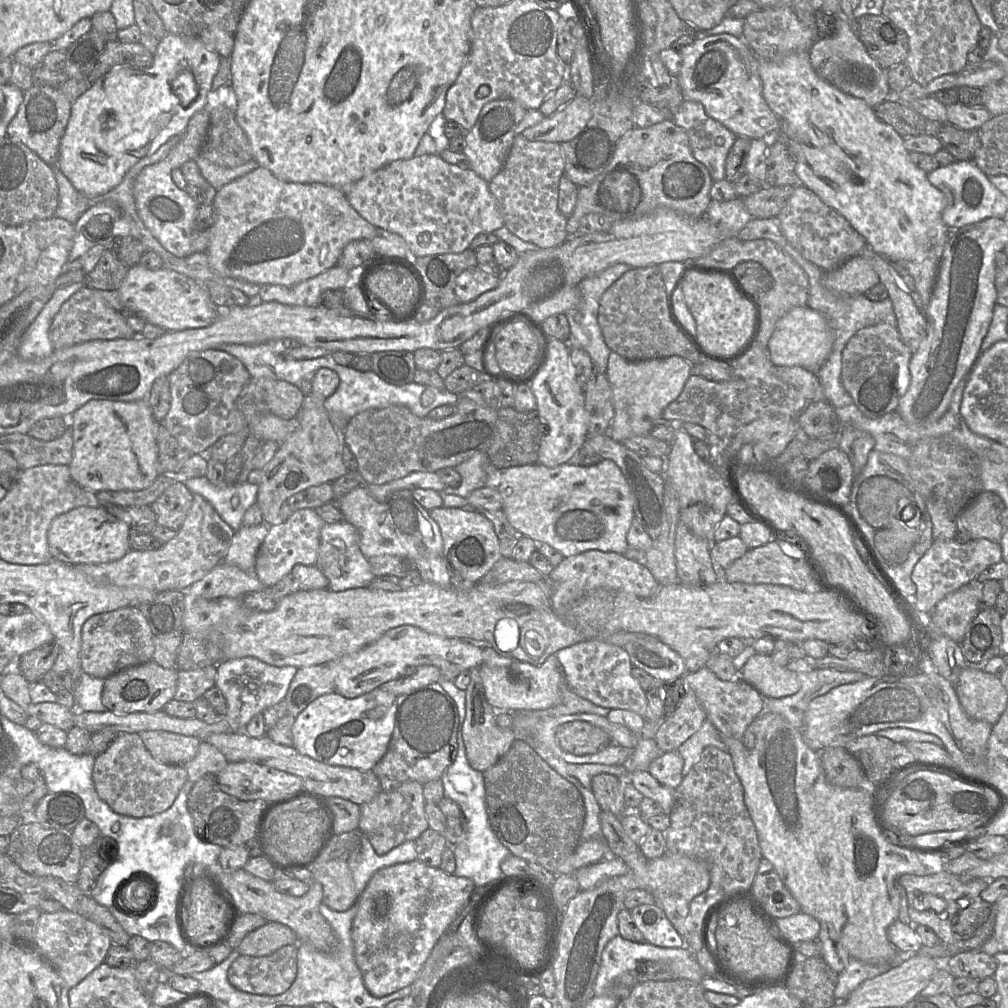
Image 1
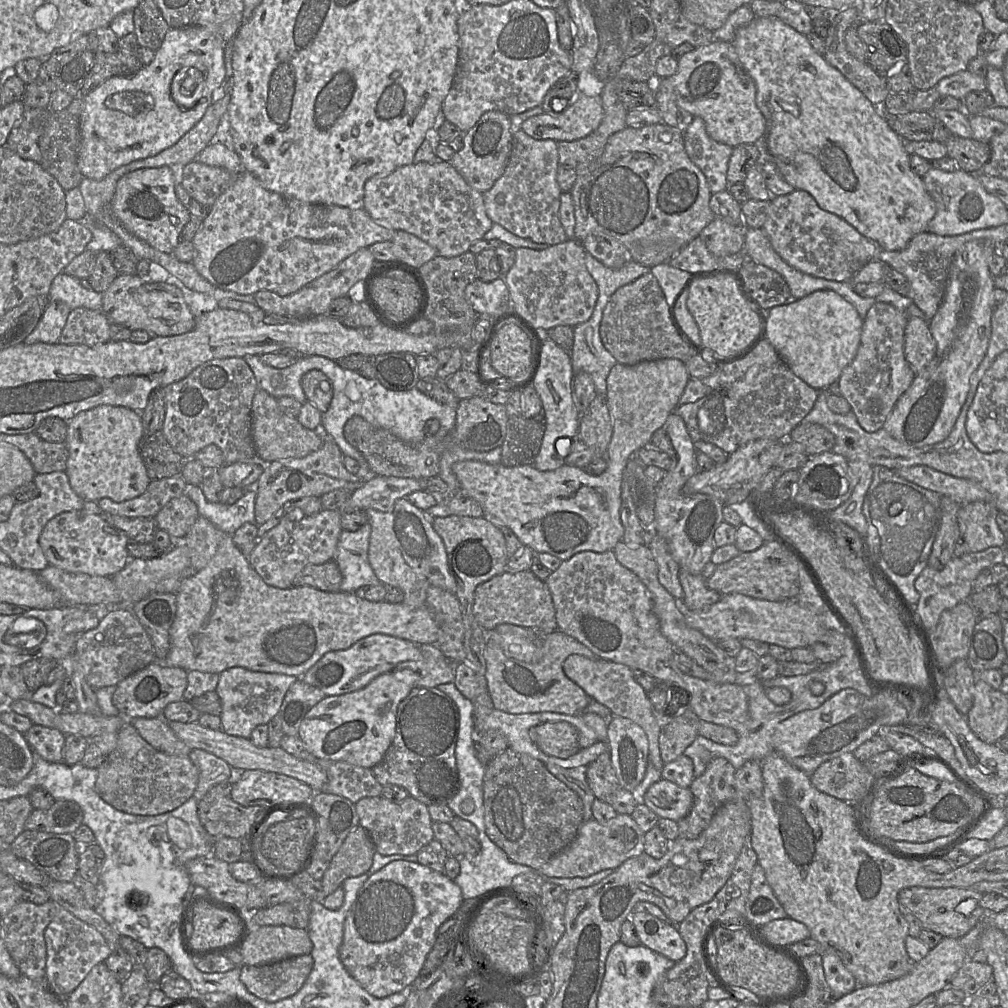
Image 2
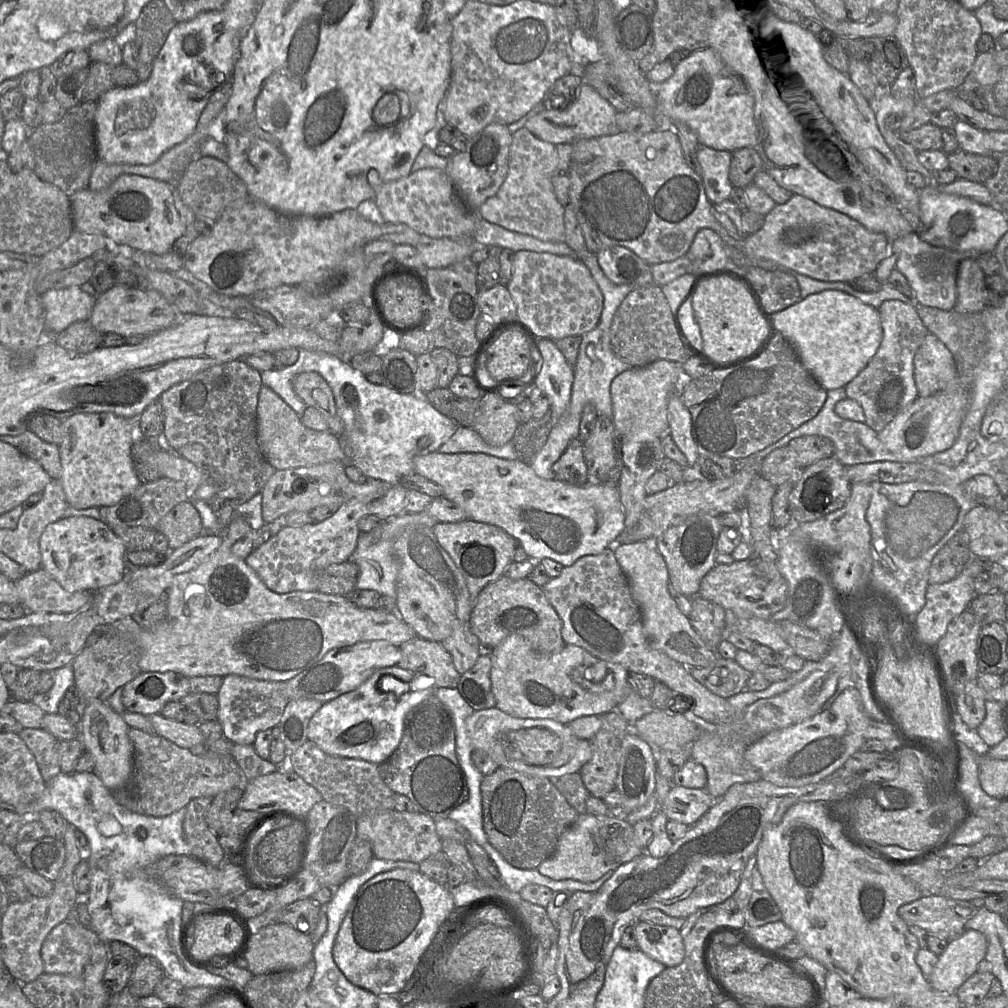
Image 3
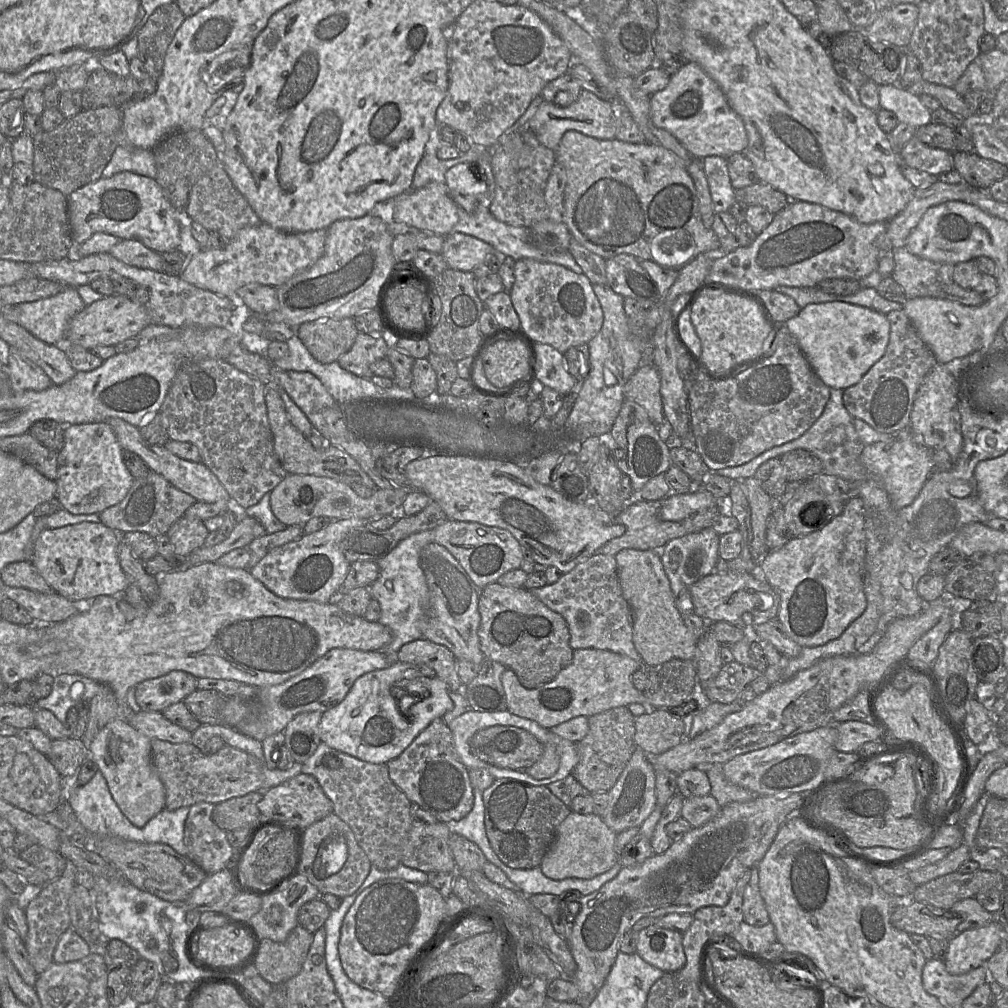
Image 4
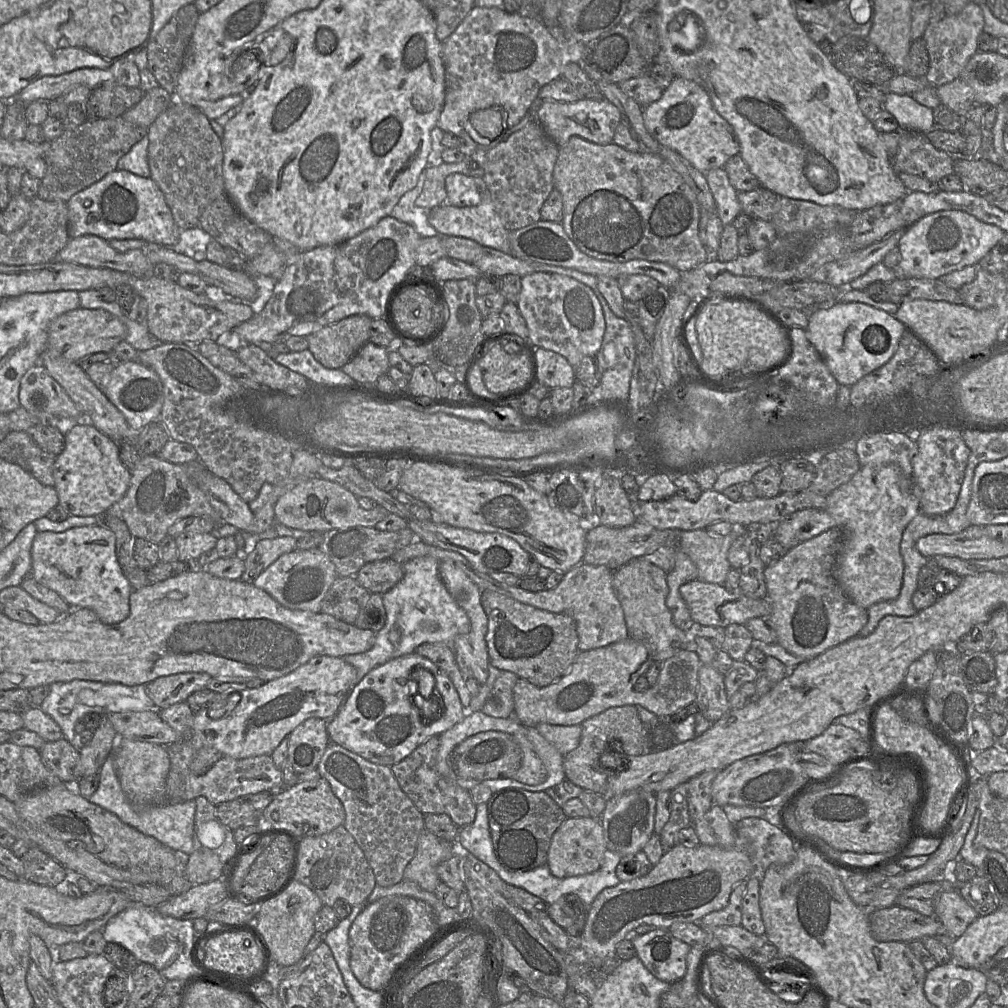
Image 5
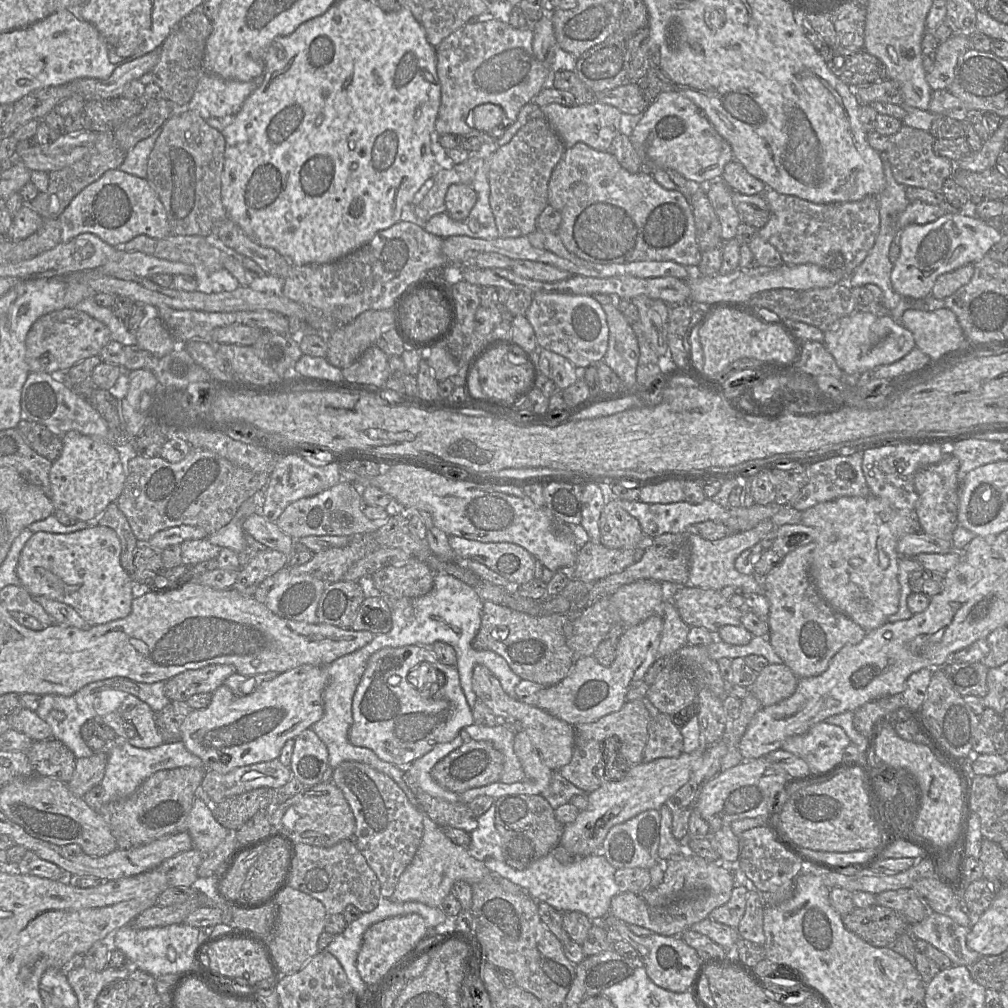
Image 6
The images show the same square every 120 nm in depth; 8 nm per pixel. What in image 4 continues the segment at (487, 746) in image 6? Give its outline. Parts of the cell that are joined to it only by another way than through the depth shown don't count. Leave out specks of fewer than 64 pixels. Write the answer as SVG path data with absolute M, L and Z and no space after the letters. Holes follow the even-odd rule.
M492 726L475 733L470 746L478 757L494 766L523 771L538 762L544 753L543 744L530 732L514 726Z

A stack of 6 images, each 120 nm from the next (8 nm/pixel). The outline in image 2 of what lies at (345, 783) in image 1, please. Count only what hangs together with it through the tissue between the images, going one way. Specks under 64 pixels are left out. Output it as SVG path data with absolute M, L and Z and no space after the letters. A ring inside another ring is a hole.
M167 721L167 724L176 737L191 750L201 749L211 753L224 760L234 771L263 770L273 772L295 778L310 786L314 792L324 792L326 790L328 777L322 768L315 763L289 754L281 746L276 748L269 746L260 748L255 746L250 739L231 736L222 730L211 730L201 726L197 722L181 723Z

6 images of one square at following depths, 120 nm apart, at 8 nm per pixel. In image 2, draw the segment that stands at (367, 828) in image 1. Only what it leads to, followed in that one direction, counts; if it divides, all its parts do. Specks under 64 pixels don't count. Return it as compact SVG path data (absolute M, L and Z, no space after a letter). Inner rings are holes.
M383 795L378 797L365 797L356 804L359 826L370 835L376 851L384 856L394 854L414 855L434 839L432 819L428 807L412 796L401 802L393 802Z

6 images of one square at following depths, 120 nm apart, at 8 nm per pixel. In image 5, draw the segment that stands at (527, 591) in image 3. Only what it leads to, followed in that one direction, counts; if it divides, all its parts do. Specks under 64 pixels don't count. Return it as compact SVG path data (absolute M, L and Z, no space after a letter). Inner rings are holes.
M492 590L482 591L481 604L488 620L485 640L493 667L513 672L538 687L550 685L568 672L579 652L576 623L570 615L541 610Z

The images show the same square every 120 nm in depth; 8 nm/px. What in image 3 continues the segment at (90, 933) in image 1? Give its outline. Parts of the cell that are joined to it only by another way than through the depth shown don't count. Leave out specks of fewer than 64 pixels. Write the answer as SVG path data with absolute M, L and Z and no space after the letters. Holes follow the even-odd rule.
M64 921L51 930L42 945L44 973L83 977L90 950L86 938Z

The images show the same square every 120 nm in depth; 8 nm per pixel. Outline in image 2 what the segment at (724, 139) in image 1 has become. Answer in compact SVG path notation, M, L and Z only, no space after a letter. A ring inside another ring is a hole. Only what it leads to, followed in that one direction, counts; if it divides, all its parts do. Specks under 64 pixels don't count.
M695 116L684 131L684 146L690 160L703 172L711 193L727 190L728 163L733 147L713 140L701 117Z

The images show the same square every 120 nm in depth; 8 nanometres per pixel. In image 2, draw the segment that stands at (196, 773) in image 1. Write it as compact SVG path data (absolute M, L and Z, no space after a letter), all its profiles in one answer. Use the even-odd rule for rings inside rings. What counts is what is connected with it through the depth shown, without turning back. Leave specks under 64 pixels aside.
M193 749L188 755L199 772L194 798L197 803L215 785L234 777L232 768L222 759L201 749Z

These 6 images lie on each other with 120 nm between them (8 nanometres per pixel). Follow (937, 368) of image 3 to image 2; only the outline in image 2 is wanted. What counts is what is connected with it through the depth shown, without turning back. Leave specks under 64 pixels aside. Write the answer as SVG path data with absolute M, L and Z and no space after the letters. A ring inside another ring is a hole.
M908 316L904 332L904 355L915 375L922 372L933 360L936 349L928 320Z

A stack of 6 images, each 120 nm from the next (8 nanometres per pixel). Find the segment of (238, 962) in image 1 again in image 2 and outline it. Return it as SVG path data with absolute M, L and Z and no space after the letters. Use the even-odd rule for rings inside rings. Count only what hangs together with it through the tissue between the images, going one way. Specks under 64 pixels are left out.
M310 954L265 965L243 965L240 980L246 989L267 1002L277 1002L296 994L313 969Z

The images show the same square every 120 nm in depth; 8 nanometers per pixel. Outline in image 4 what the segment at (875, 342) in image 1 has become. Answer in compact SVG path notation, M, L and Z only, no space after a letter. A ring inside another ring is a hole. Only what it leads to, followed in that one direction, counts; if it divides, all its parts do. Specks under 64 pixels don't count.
M903 309L886 314L890 337L885 354L855 385L843 390L843 403L852 418L861 419L880 433L896 435L910 427L915 396L924 378L938 363Z

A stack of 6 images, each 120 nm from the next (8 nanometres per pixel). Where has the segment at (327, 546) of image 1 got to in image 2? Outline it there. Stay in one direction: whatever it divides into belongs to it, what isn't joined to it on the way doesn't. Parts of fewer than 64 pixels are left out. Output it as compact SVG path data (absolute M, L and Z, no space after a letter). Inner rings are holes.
M363 525L356 531L342 530L334 560L343 576L340 590L355 592L367 585L380 582L368 559L371 526Z

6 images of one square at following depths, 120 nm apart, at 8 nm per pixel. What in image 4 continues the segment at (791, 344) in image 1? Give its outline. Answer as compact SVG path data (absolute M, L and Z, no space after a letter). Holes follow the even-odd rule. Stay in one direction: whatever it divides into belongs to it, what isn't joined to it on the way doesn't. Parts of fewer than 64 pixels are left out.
M842 301L810 303L787 320L785 326L796 338L814 373L830 388L845 390L857 384L885 354L890 337L890 323L885 314Z

